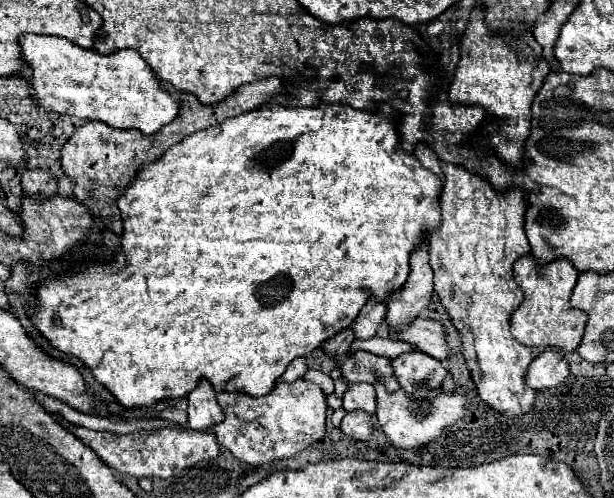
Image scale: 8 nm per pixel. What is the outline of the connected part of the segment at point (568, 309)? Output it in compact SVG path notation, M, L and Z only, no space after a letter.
M524 255L514 263L514 279L524 291L524 301L512 313L510 329L518 343L526 347L560 349L562 353L572 353L578 349L584 335L584 313L570 305L570 295L576 285L578 273L566 259L556 259L546 267L538 267L532 255Z

